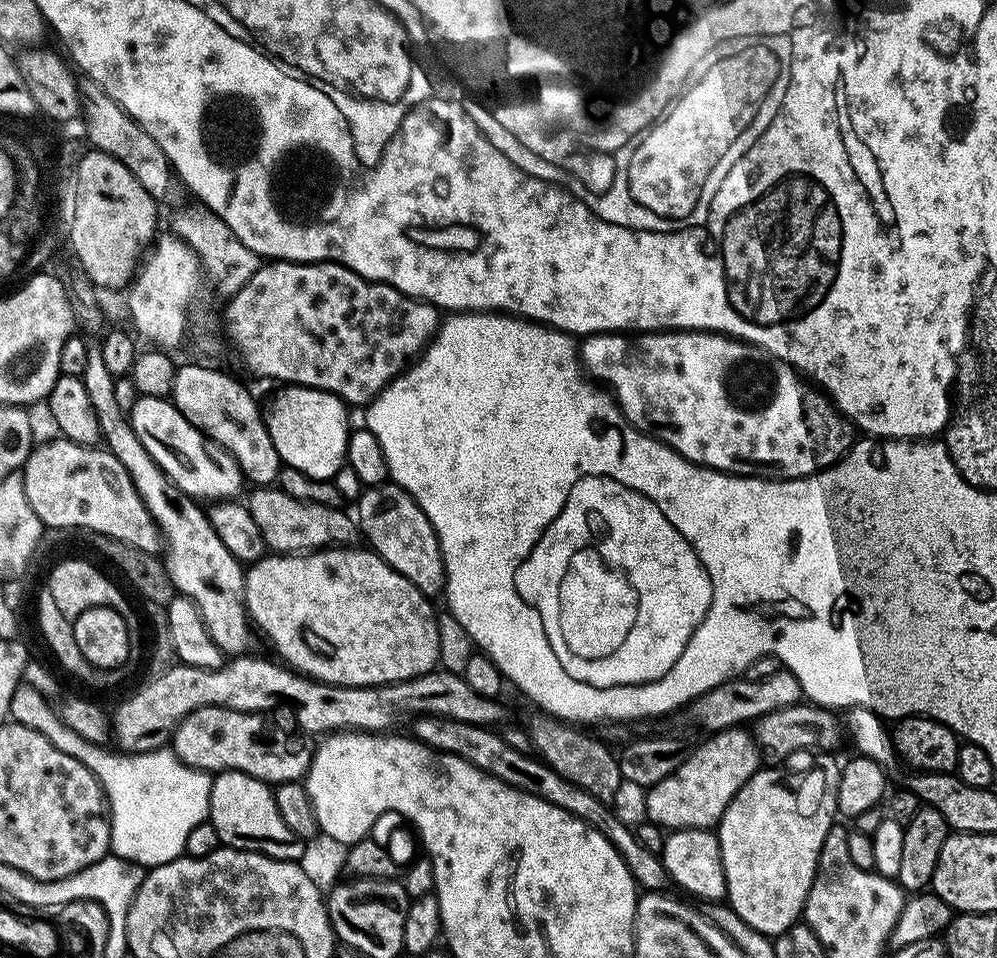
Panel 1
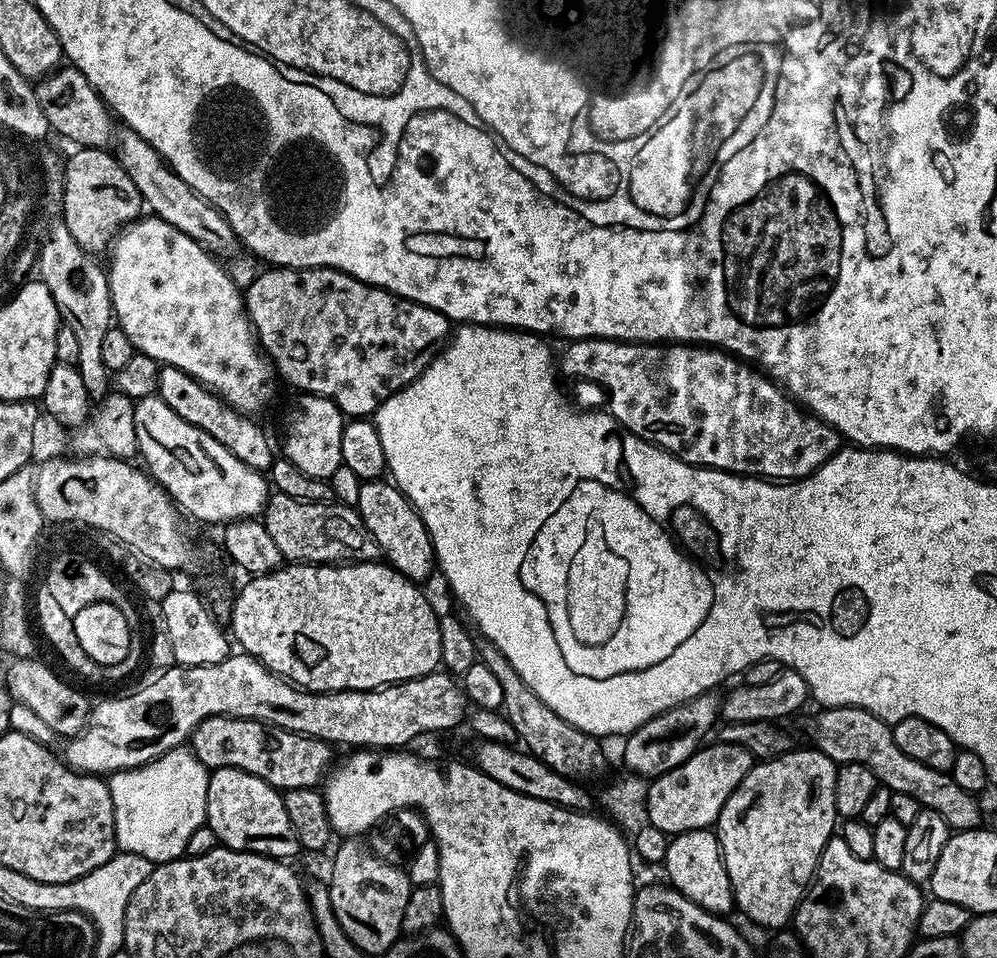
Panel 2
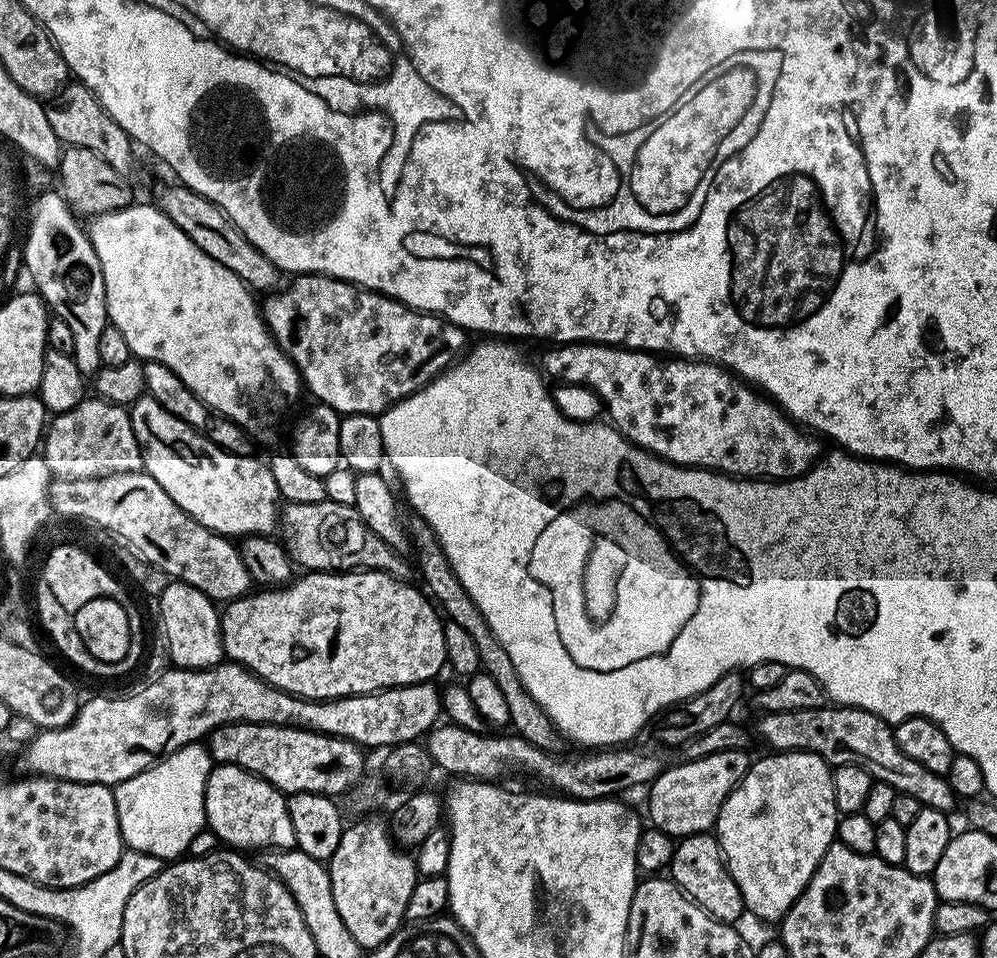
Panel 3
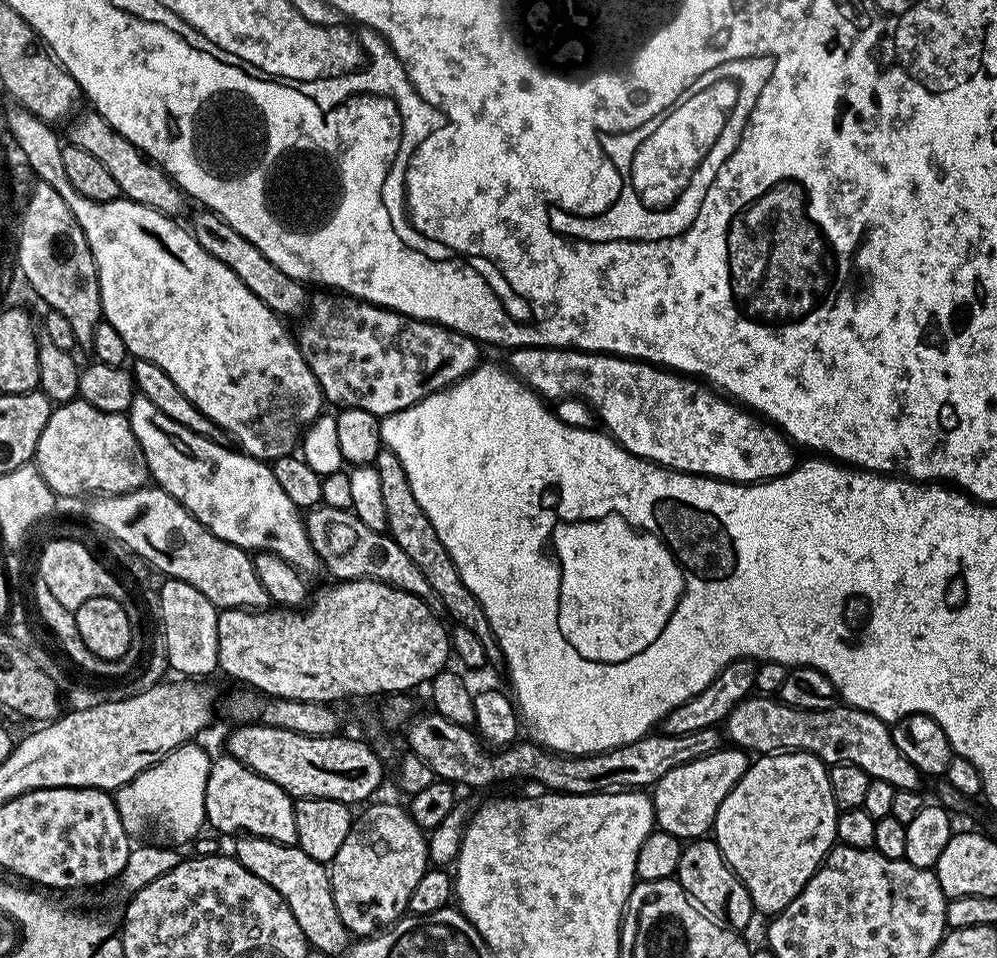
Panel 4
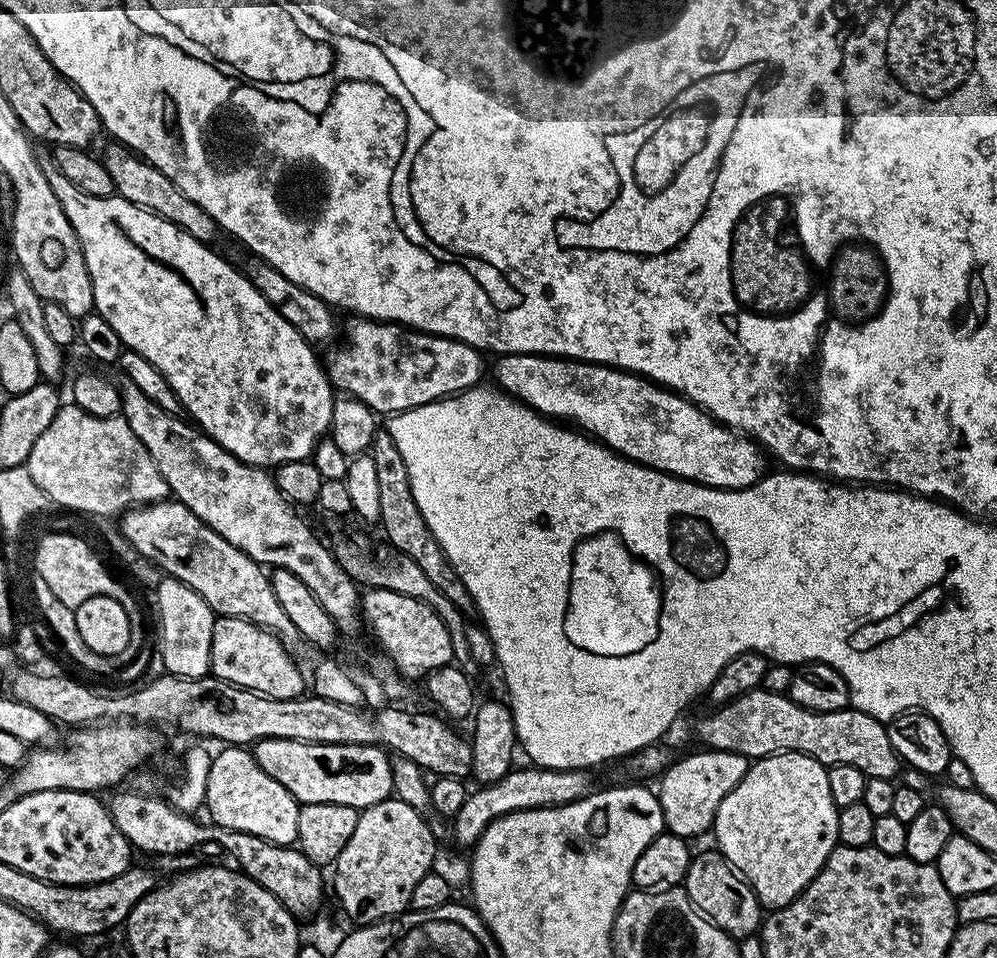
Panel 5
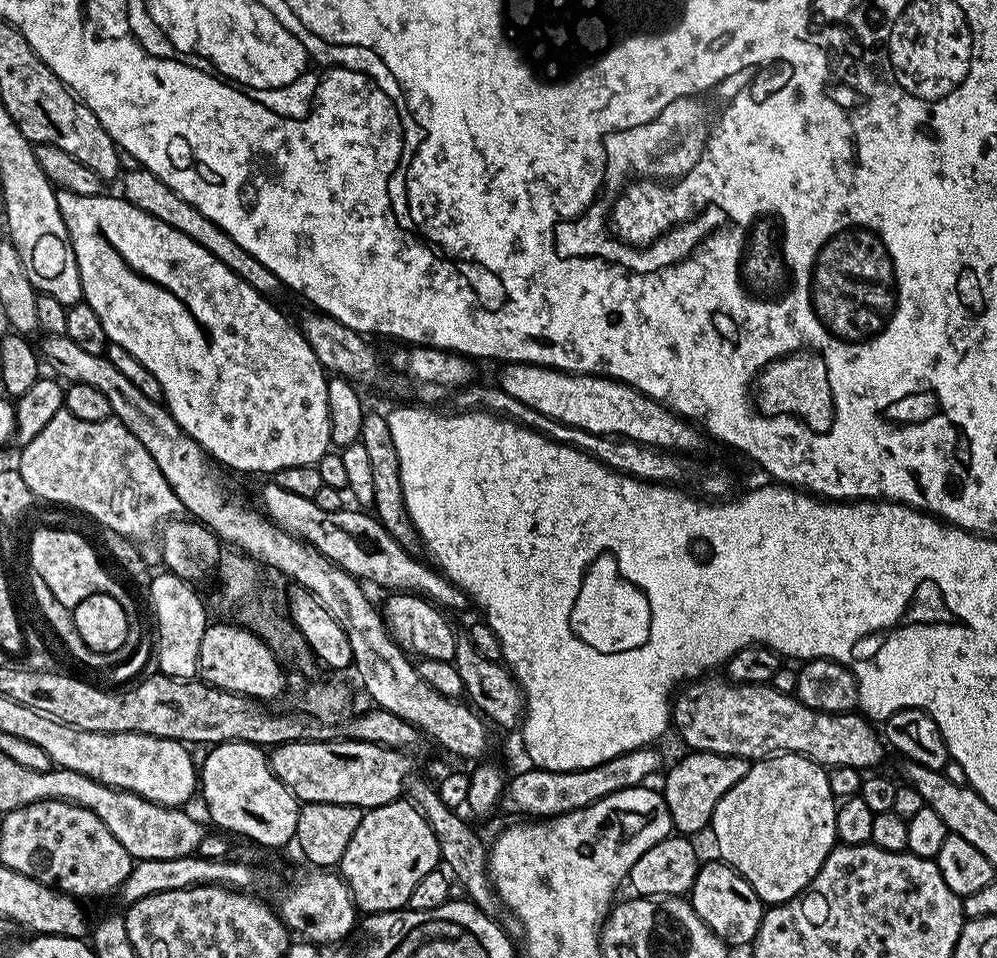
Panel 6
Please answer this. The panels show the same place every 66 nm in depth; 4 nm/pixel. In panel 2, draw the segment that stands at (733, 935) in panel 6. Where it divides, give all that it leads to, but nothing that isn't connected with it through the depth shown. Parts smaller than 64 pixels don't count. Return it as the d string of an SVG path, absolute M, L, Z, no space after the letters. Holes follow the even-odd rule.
M699 828L689 832L675 833L669 839L662 871L668 875L667 883L684 895L687 900L697 904L699 908L705 908L707 912L713 914L728 914L724 912L733 911L736 899L730 886L730 874L726 874L726 862L720 849L719 835L712 828Z

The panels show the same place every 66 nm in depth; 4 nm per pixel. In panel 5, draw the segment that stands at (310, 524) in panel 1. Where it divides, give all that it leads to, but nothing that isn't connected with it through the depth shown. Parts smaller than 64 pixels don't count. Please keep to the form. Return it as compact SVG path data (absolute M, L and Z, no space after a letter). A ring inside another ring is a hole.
M340 540L334 544L334 555L342 570L346 570L346 574L350 574L350 578L355 580L357 585L394 590L398 594L406 594L406 598L414 598L430 606L430 610L434 610L438 618L442 618L442 626L446 626L450 634L453 661L467 674L477 671L478 665L474 662L474 658L470 658L470 650L466 647L465 613L460 612L458 606L454 606L454 602L450 602L450 598L446 598L446 594L442 594L442 590L438 590L434 582L430 582L430 578L426 578L426 573L409 556L384 548L372 553L371 546L363 544L360 540Z

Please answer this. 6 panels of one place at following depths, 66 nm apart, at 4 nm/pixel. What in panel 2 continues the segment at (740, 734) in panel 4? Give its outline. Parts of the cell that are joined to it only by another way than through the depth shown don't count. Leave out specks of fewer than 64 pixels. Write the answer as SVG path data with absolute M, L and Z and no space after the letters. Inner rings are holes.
M825 707L812 720L812 740L816 743L813 744L815 751L826 754L837 766L841 764L861 764L875 774L877 781L883 787L898 794L910 794L914 798L918 798L921 808L929 808L934 810L934 814L942 814L942 818L946 818L949 829L963 830L981 827L980 804L976 801L979 799L973 793L962 790L962 786L958 786L958 782L954 782L951 772L922 766L922 762L914 762L914 758L910 758L910 754L902 754L902 750L898 750L898 742L894 742L891 727L885 720L878 719L873 712L868 712L865 708Z

